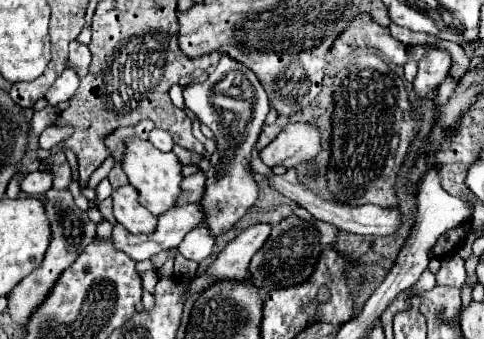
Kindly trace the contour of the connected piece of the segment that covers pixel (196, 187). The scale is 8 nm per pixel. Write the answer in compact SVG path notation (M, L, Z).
M197 172L193 176L187 176L183 180L183 194L177 200L177 204L197 202L197 200L201 200L203 192L205 192L205 172Z

